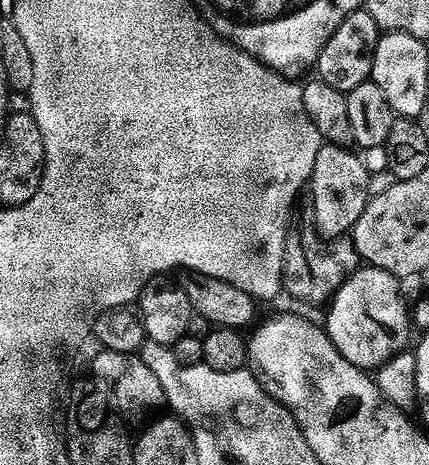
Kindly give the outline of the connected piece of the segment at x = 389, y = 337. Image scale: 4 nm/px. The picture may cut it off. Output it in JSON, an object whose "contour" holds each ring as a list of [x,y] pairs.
{"contour":[[[362,265],[334,290],[325,308],[324,330],[348,363],[363,369],[377,369],[411,342],[412,315],[408,303],[406,307],[402,300],[402,287],[398,283],[401,283],[399,276],[379,267]]]}

